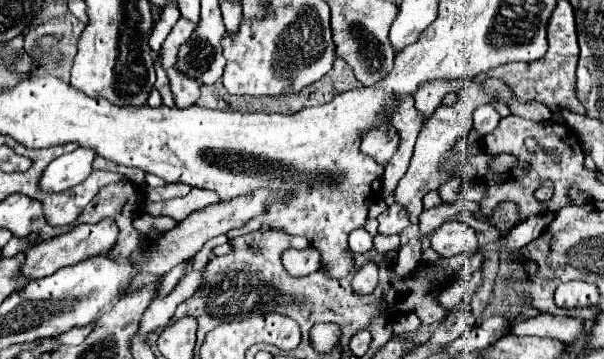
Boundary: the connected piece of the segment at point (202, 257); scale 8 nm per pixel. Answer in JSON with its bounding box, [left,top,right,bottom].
[193,235,229,271]

